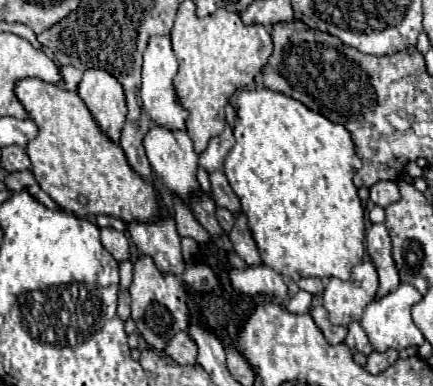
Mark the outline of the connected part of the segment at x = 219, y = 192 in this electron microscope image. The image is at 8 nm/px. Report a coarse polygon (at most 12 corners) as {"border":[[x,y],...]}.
{"border":[[211,172],[213,200],[233,214],[241,202],[223,172]]}

